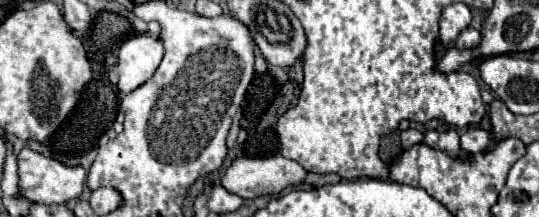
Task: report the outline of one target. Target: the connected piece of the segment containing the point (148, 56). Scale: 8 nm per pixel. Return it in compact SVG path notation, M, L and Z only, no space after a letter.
M148 33L134 35L128 41L124 41L118 51L118 63L116 63L120 75L118 87L124 93L130 93L132 89L140 87L154 75L162 57L164 57L162 41L154 39Z

